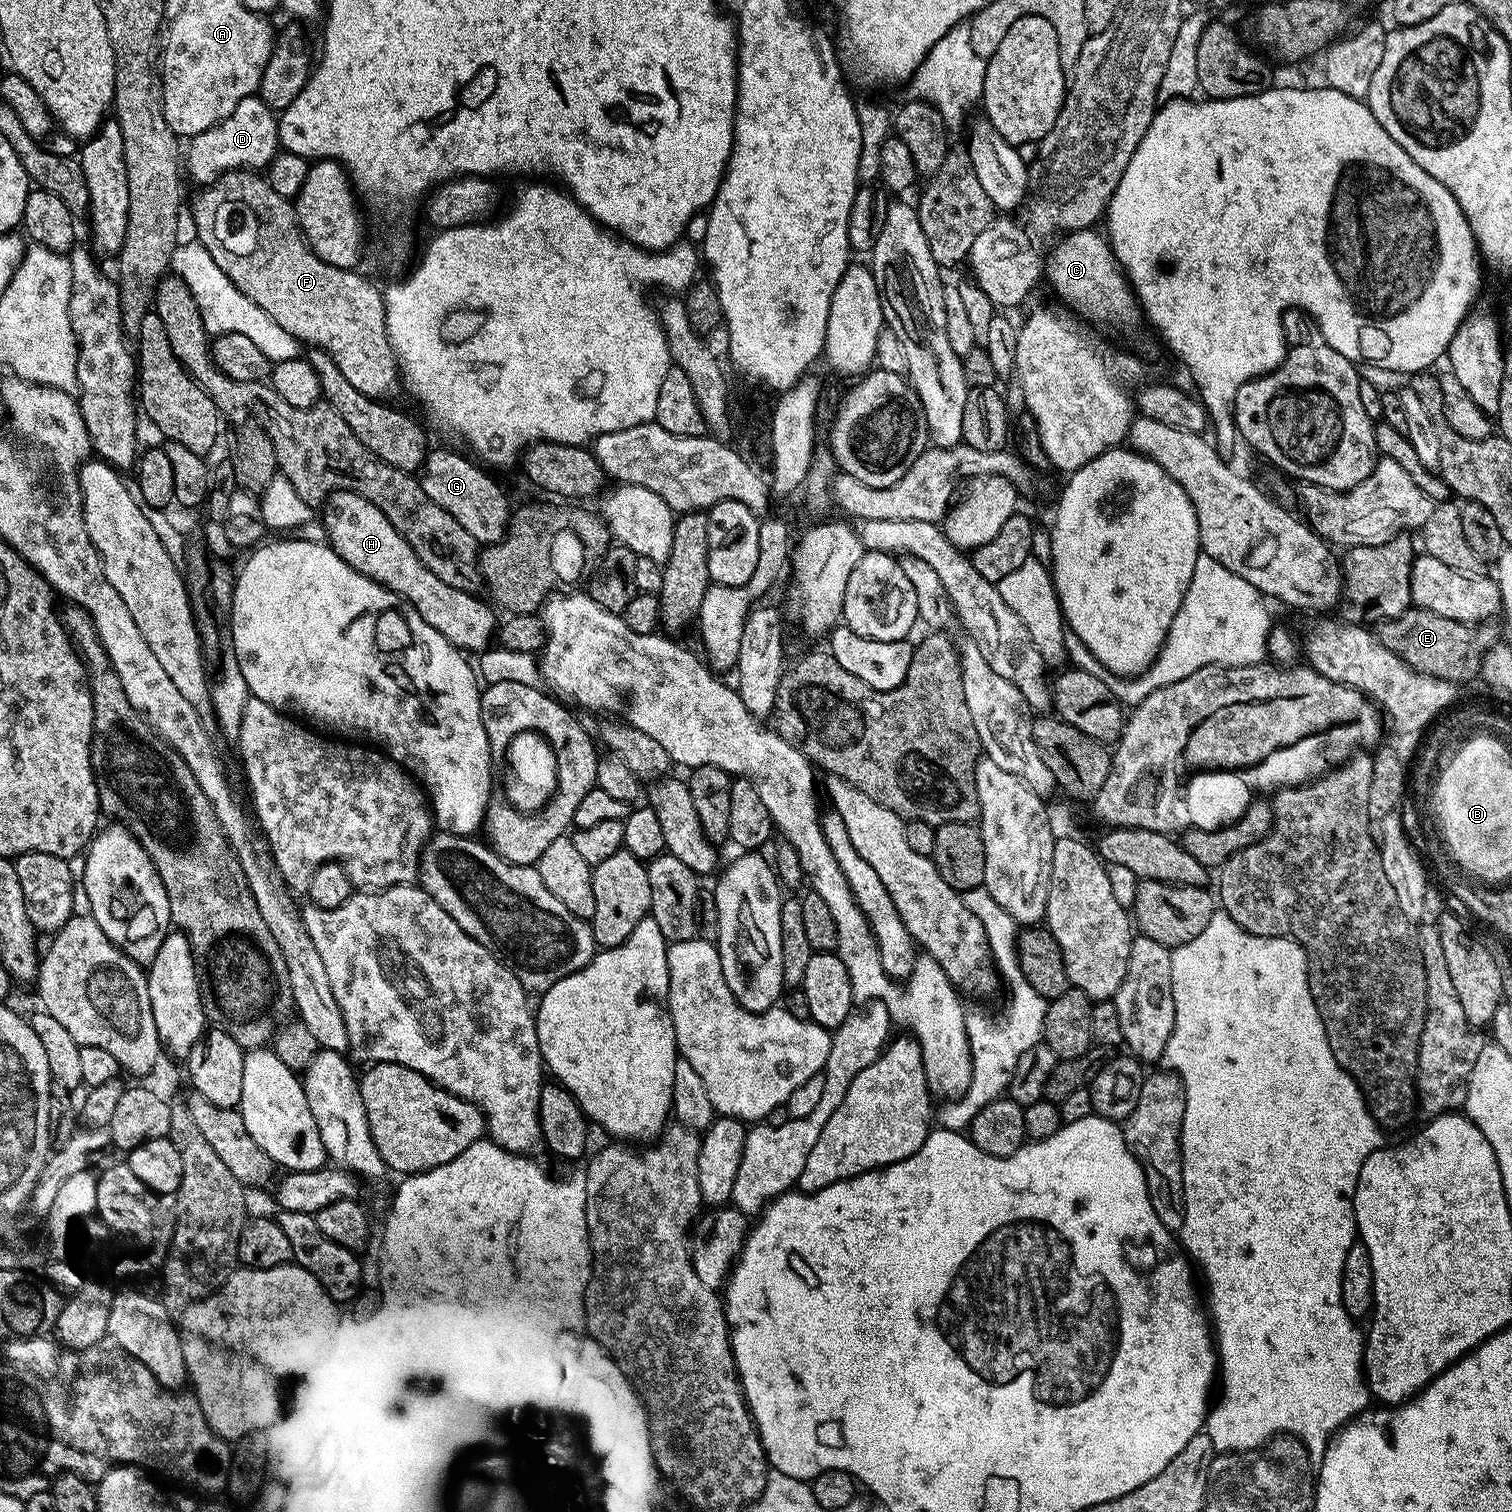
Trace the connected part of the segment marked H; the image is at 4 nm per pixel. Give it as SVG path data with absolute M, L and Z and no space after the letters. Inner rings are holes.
M337 490L324 501L322 511L327 543L351 568L408 601L455 648L480 654L493 643L498 627L493 605L483 599L480 601L479 595L446 586L446 582L442 582L442 578L438 578L438 574L434 574L434 570L427 568L418 554L414 554L410 542L394 530L390 518L386 518L374 502L356 492Z

